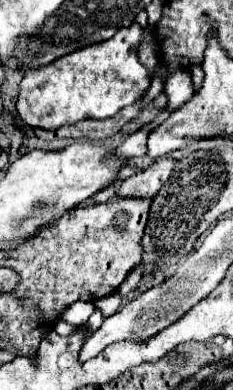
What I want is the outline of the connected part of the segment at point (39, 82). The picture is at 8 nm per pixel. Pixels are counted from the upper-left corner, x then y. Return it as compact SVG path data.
M133 22L131 26L121 28L107 42L91 44L91 48L63 56L55 60L55 64L39 68L39 72L27 72L17 100L17 112L21 120L29 128L57 130L63 124L75 124L85 118L109 118L123 106L137 102L149 88L147 68L137 58L141 34L143 28Z

